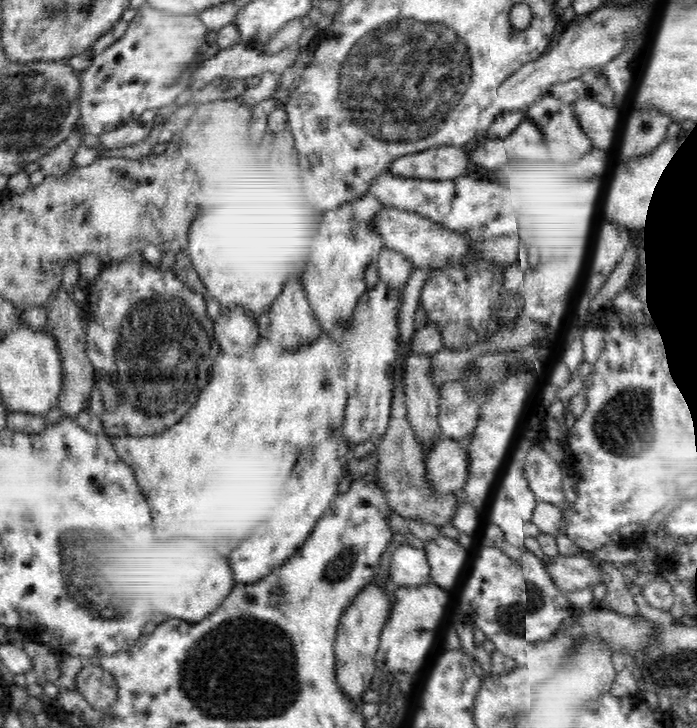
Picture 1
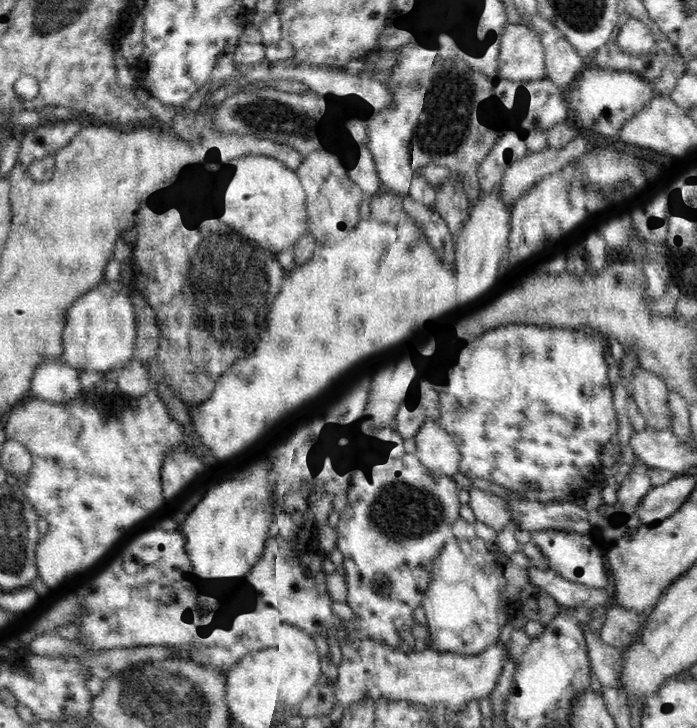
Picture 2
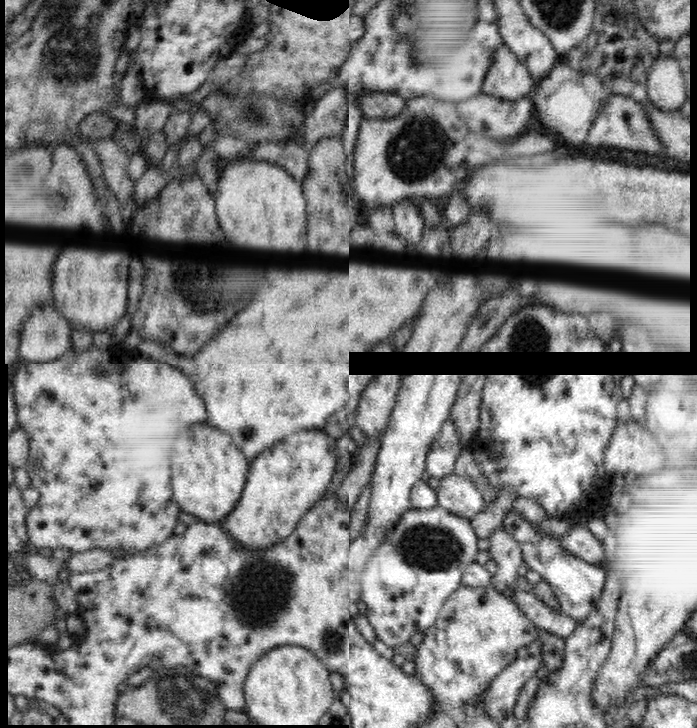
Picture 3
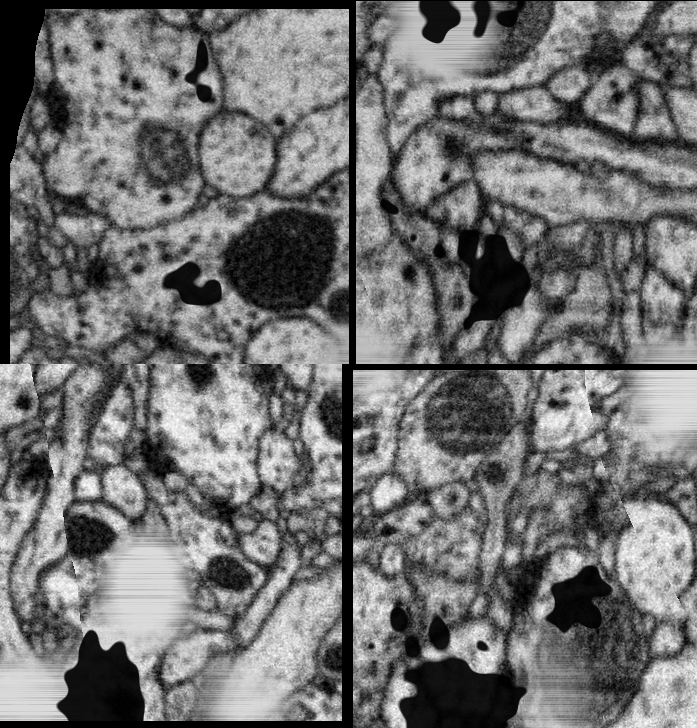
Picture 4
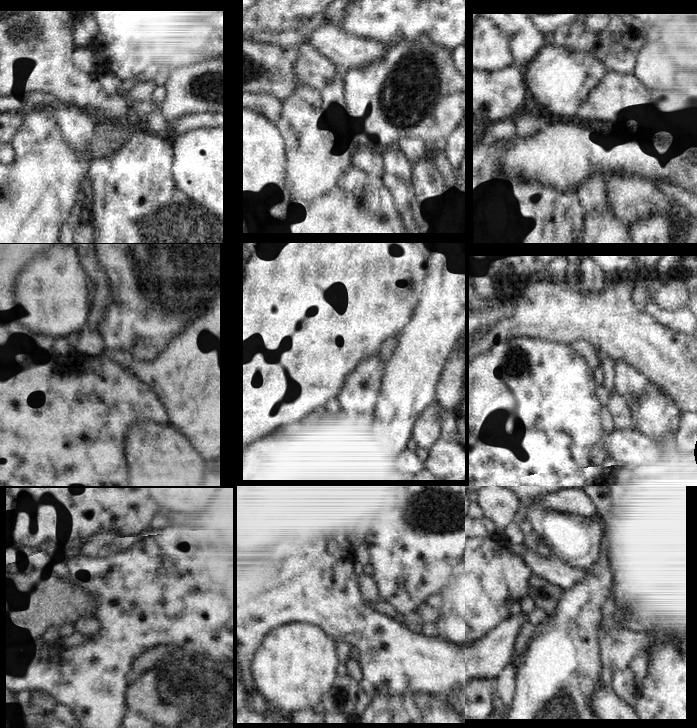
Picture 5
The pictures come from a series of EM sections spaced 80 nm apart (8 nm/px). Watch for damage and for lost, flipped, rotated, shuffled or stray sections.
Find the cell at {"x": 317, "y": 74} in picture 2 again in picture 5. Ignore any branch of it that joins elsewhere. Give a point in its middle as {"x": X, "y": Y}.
{"x": 346, "y": 51}

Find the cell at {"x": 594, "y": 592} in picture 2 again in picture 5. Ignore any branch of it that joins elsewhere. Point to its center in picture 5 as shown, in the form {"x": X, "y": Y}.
{"x": 551, "y": 568}

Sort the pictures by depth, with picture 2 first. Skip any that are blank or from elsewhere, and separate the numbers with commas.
2, 5, 3, 4, 1

